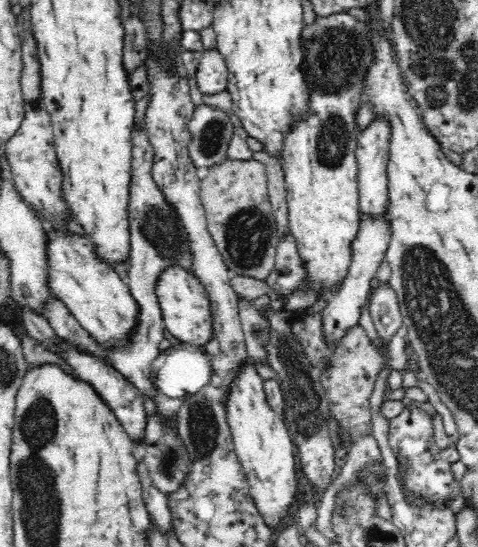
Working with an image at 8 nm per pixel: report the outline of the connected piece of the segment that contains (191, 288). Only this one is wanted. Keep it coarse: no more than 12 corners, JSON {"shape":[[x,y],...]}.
{"shape":[[171,268],[158,295],[167,330],[205,347],[215,338],[209,293]]}

